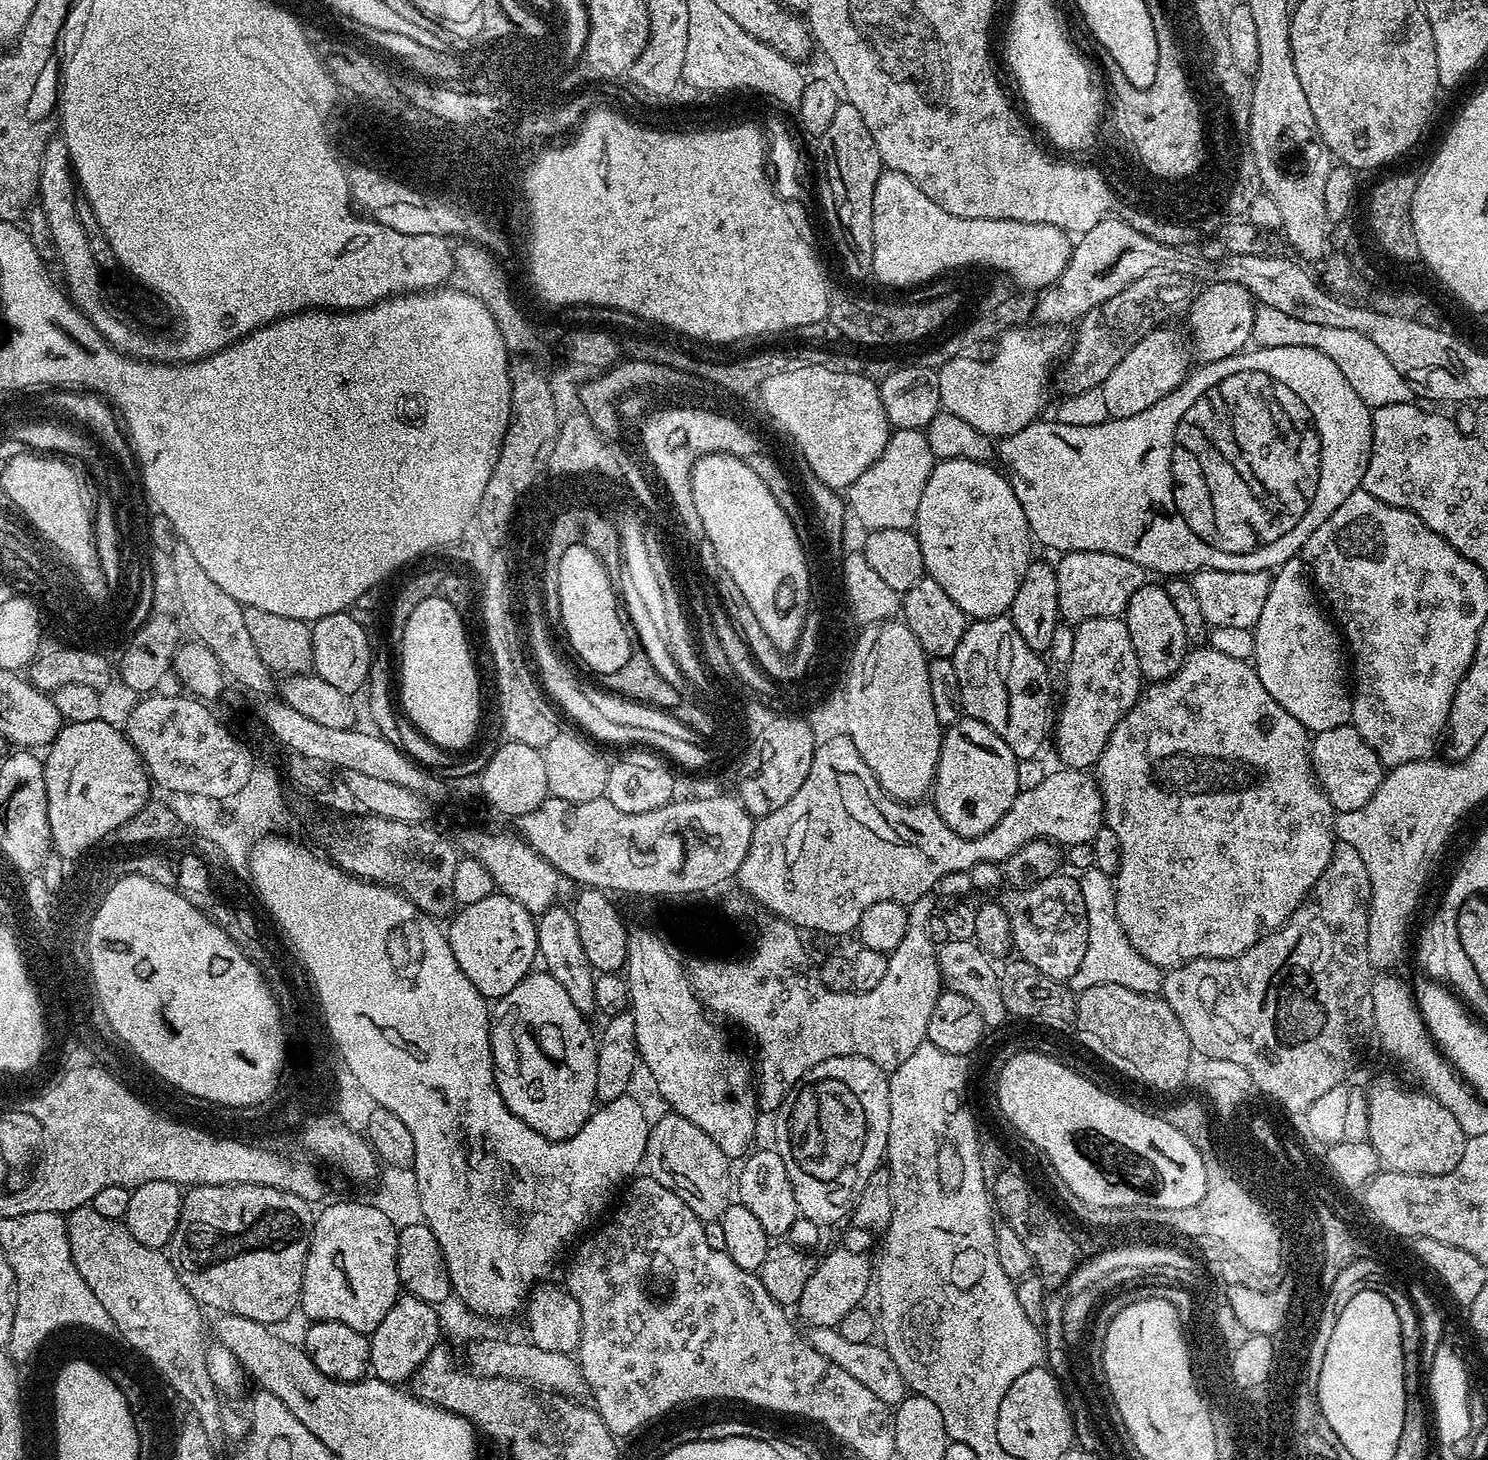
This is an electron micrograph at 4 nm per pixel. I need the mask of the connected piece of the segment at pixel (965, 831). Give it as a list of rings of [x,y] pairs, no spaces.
[[[961,718],[943,733],[936,763],[934,807],[936,813],[959,836],[984,836],[1010,810],[1018,786],[1015,754],[982,722]]]

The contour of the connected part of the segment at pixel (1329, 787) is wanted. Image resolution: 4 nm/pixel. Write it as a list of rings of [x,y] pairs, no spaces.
[[[1348,722],[1315,733],[1310,744],[1310,755],[1312,771],[1337,813],[1353,812],[1366,806],[1366,802],[1370,802],[1370,798],[1374,798],[1380,789],[1386,775],[1385,765],[1380,763],[1378,754],[1366,746],[1362,734],[1358,734],[1358,730]]]

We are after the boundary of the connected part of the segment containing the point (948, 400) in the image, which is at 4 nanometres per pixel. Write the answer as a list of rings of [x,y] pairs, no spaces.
[[[1028,326],[1006,330],[995,345],[996,353],[989,360],[975,360],[975,355],[965,354],[947,361],[939,369],[938,400],[943,411],[957,415],[974,430],[991,438],[1014,434],[1041,415],[1044,391],[1048,386],[1050,388],[1048,367],[1065,355],[1070,336],[1068,338],[1064,330],[1024,327]]]

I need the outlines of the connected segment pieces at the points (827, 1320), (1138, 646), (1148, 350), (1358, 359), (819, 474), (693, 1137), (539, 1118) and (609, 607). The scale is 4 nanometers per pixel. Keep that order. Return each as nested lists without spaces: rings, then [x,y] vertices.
[[[836,1248],[821,1264],[812,1270],[812,1277],[804,1284],[800,1295],[798,1311],[808,1324],[816,1328],[835,1329],[850,1314],[850,1310],[865,1303],[864,1295],[868,1292],[868,1283],[874,1280],[874,1264],[860,1252],[851,1252],[848,1248]]]
[[[1145,582],[1130,598],[1128,608],[1122,617],[1124,625],[1130,630],[1130,642],[1138,658],[1141,677],[1148,682],[1169,680],[1184,665],[1190,651],[1190,641],[1170,594],[1159,583]]]
[[[1161,326],[1155,328],[1153,332],[1148,332],[1137,345],[1135,345],[1124,358],[1114,368],[1114,372],[1106,378],[1103,384],[1103,390],[1106,394],[1106,410],[1109,417],[1113,420],[1125,420],[1134,414],[1142,414],[1142,410],[1146,410],[1150,406],[1154,406],[1154,402],[1158,402],[1166,394],[1170,394],[1170,390],[1174,390],[1189,375],[1188,356],[1190,360],[1190,352],[1180,341],[1180,336],[1174,329],[1168,328],[1172,326]]]
[[[1260,304],[1254,314],[1251,343],[1256,348],[1277,348],[1278,346],[1302,346],[1313,348],[1338,366],[1354,386],[1356,393],[1362,398],[1362,402],[1369,409],[1375,410],[1391,404],[1407,404],[1413,399],[1414,393],[1407,380],[1394,366],[1390,366],[1390,360],[1370,342],[1370,338],[1362,338],[1354,330],[1334,330],[1334,326],[1318,326],[1314,322],[1302,322],[1299,318],[1290,318],[1290,314],[1282,314],[1282,310],[1274,310],[1274,306]]]
[[[808,364],[766,378],[758,387],[759,394],[767,414],[798,444],[813,477],[837,492],[850,488],[888,447],[892,425],[882,406],[879,385],[863,375],[832,372],[825,366]]]
[[[675,1114],[667,1115],[651,1125],[643,1158],[647,1175],[674,1190],[701,1220],[707,1222],[723,1216],[734,1200],[734,1168],[728,1165],[730,1158],[694,1122]]]
[[[543,970],[525,976],[514,990],[499,997],[495,1004],[490,1012],[492,1066],[496,1069],[496,1085],[506,1106],[526,1122],[530,1130],[548,1140],[569,1140],[582,1130],[598,1104],[595,1088],[598,1083],[598,1040],[588,1029],[589,1021],[574,1007],[574,1002],[570,1002],[564,987]]]
[[[571,545],[566,554],[562,554],[554,581],[556,581],[556,592],[560,595],[560,620],[564,623],[564,632],[568,635],[573,650],[584,659],[586,667],[593,668],[601,677],[619,670],[626,663],[626,658],[630,658],[632,644],[628,640],[629,629],[626,627],[626,620],[618,603],[618,592],[614,587],[613,577],[609,575],[599,557],[584,545]]]

